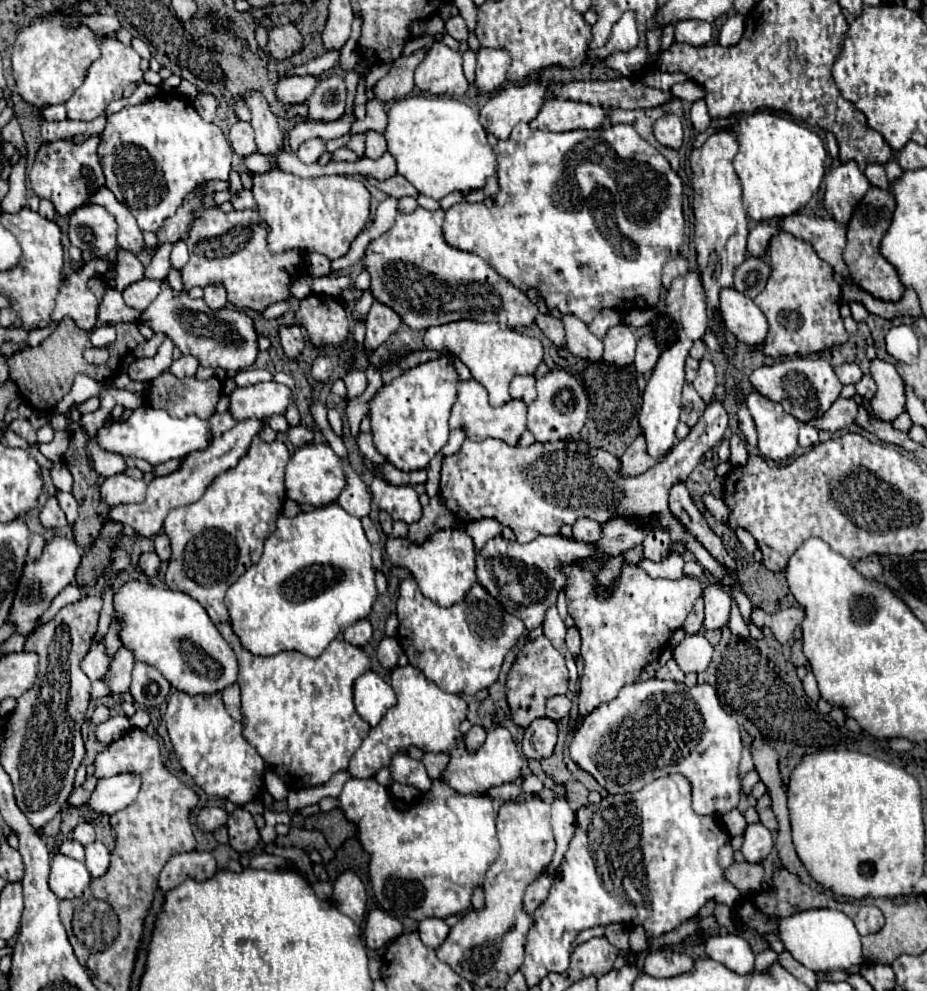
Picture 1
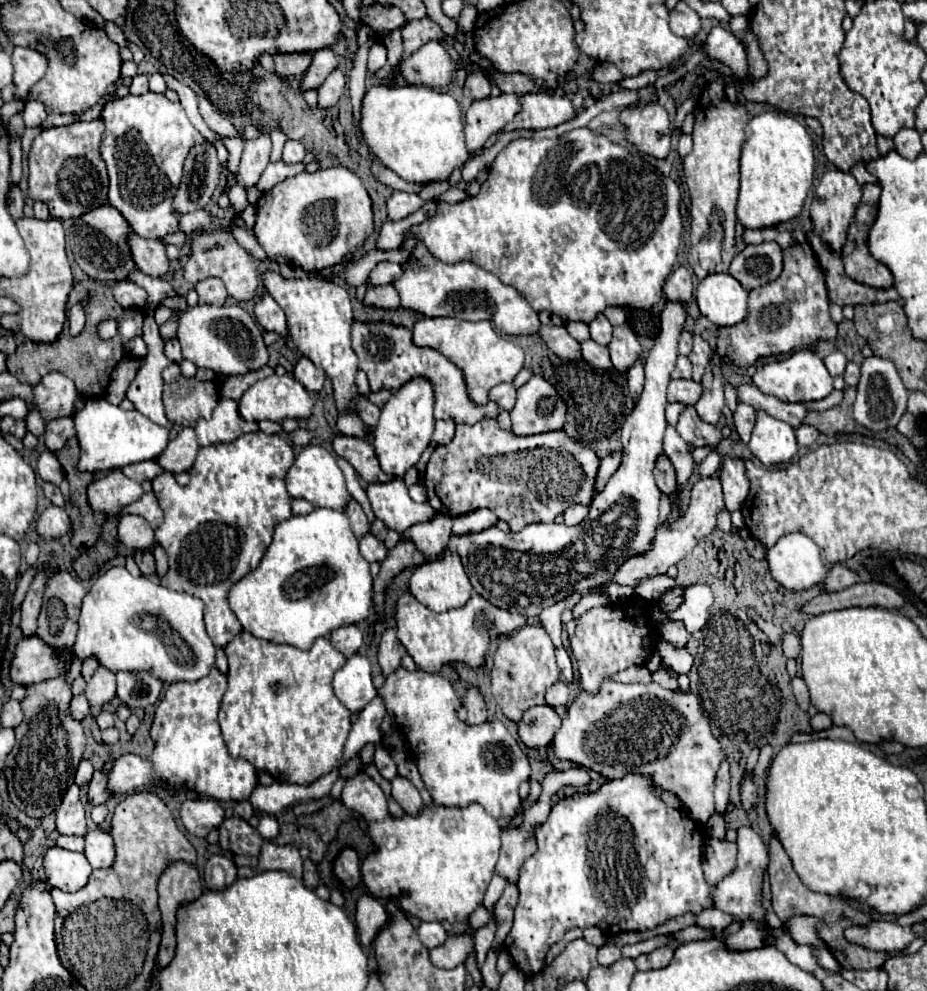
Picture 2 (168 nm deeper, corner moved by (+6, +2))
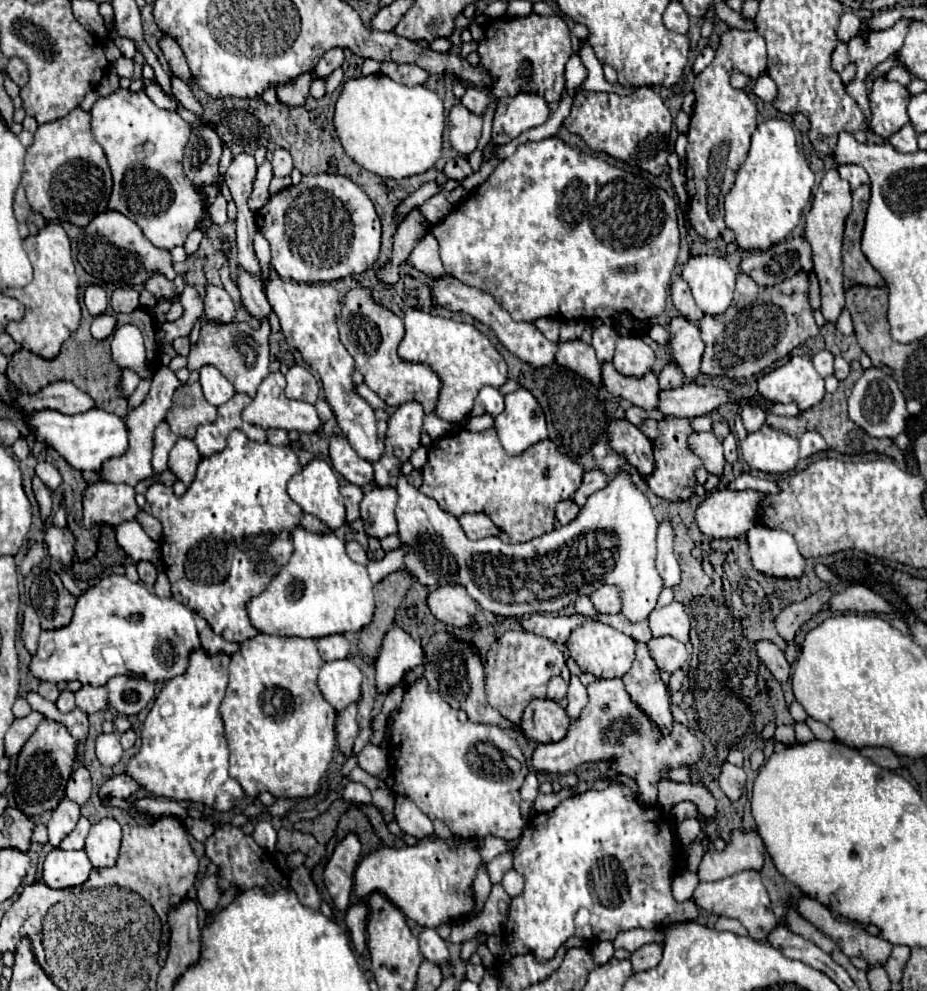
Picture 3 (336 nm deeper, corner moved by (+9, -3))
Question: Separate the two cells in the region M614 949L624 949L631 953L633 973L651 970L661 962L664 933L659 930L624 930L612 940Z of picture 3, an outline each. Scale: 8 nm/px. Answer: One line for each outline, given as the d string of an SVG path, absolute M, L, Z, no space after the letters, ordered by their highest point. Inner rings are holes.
M634 928L634 930L624 930L618 932L615 939L612 940L614 949L624 949L628 952L635 952L641 946L652 943L664 943L664 933L659 930L643 930L643 928Z
M662 943L645 944L631 953L630 962L632 964L633 973L651 970L661 962L663 954Z

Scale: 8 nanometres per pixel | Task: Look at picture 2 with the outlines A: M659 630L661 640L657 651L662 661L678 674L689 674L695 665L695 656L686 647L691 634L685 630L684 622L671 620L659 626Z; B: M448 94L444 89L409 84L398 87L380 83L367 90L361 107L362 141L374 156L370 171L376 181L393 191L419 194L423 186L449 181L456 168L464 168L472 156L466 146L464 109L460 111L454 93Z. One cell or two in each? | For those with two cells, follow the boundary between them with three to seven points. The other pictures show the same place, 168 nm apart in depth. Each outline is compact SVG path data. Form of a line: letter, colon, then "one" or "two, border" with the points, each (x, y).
A: two, border (661, 638), (673, 645), (685, 646)
B: two, border (374, 157), (405, 180), (423, 185)

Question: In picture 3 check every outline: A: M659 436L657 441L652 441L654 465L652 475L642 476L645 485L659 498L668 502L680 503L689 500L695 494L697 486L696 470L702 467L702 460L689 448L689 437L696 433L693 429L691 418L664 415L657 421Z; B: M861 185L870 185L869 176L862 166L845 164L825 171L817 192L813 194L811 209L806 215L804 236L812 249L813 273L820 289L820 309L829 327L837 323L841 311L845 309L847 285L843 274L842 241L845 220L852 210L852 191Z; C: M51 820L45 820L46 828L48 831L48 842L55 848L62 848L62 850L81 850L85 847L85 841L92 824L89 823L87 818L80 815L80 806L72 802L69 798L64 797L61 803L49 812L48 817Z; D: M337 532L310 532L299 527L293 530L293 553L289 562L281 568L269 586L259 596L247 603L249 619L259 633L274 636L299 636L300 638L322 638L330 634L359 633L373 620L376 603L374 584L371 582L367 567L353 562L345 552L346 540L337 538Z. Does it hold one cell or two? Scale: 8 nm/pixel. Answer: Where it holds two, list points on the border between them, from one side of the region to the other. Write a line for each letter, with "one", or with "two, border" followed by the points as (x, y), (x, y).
A: one
B: two, border (838, 168), (838, 173), (849, 185), (851, 191)
C: two, border (80, 815), (73, 829), (60, 842), (58, 847)
D: one

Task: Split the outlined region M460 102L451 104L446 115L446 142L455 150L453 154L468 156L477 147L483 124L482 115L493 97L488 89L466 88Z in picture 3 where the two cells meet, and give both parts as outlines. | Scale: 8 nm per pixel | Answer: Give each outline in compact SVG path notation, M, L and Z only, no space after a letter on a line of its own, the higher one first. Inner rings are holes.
M466 88L465 95L461 97L460 103L472 112L473 114L477 114L478 116L482 116L485 114L487 107L491 104L493 97L490 95L488 89L483 88Z
M460 102L451 104L451 106L447 108L446 142L448 146L449 142L451 142L451 148L455 150L453 154L468 156L476 149L481 136L482 124L483 117L469 112L469 110L467 110L467 108L465 108Z

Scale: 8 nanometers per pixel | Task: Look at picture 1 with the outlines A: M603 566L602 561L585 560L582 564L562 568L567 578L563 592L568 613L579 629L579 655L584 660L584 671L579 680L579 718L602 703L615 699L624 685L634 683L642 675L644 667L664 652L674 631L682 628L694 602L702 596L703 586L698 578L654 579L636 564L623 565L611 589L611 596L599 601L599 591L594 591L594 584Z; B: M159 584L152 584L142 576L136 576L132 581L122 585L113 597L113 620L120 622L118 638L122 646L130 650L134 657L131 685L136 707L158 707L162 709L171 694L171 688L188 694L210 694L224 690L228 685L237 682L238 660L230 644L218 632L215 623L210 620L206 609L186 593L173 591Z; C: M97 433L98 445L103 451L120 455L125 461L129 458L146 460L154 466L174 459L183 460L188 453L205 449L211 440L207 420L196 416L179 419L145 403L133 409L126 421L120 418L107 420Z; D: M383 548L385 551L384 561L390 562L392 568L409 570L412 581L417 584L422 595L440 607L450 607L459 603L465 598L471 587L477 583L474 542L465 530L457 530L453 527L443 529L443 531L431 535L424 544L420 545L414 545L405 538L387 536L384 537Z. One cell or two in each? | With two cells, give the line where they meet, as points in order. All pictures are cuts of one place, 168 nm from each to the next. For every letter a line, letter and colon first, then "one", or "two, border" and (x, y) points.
A: one
B: two, border (135, 662), (145, 662), (153, 666), (169, 682), (171, 687)
C: one
D: one

